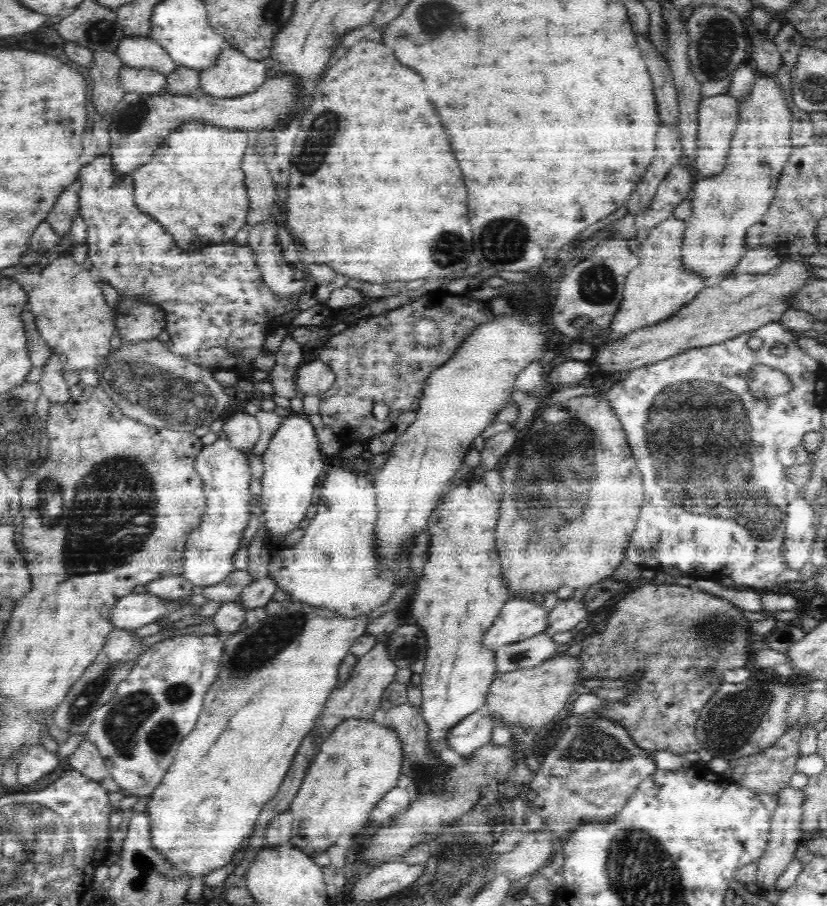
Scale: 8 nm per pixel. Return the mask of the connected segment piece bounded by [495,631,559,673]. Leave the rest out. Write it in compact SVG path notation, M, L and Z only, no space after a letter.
M546 632L536 636L525 637L524 640L510 641L495 651L498 661L498 673L508 672L510 669L529 668L548 660L559 645Z

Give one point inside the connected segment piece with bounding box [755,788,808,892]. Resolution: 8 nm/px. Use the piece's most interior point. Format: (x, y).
(786, 834)

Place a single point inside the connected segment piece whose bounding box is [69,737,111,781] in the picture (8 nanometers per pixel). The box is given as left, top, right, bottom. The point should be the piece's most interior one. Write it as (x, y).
(86, 758)

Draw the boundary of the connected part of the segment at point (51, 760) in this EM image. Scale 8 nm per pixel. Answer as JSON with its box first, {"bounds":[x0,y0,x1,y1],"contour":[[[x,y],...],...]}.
{"bounds":[17,744,58,786],"contour":[[[36,744],[21,756],[17,766],[17,782],[22,786],[30,785],[52,772],[58,764],[58,755],[49,752],[42,744]]]}

